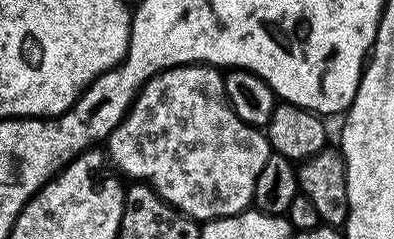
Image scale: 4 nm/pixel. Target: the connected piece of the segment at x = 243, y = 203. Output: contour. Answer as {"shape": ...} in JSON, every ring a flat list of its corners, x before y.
{"shape":[[182,65,153,75,135,96,125,119,107,137,105,153,124,178,151,185,161,199,200,223,244,212,254,202,257,175,272,155,266,132,242,121,227,102,223,73,213,65]]}

